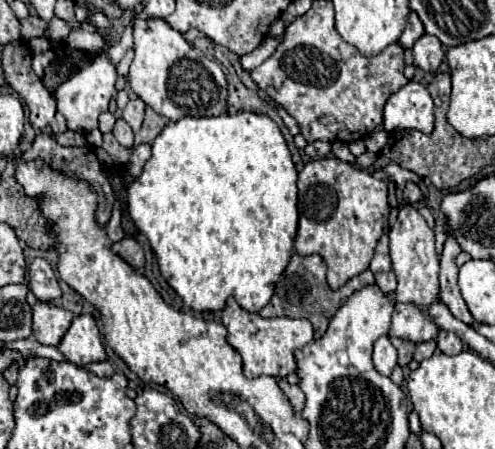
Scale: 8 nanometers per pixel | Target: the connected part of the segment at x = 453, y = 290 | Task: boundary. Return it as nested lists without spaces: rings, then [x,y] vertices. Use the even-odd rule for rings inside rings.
[[[449,232],[447,234],[447,242],[445,242],[445,248],[443,248],[443,254],[441,254],[441,272],[439,272],[439,296],[441,296],[441,302],[451,310],[451,314],[465,322],[467,326],[475,328],[475,318],[471,316],[463,296],[461,296],[461,290],[457,286],[457,272],[459,268],[455,266],[455,258],[457,254],[461,252],[461,246],[459,242],[455,240],[455,236]]]

